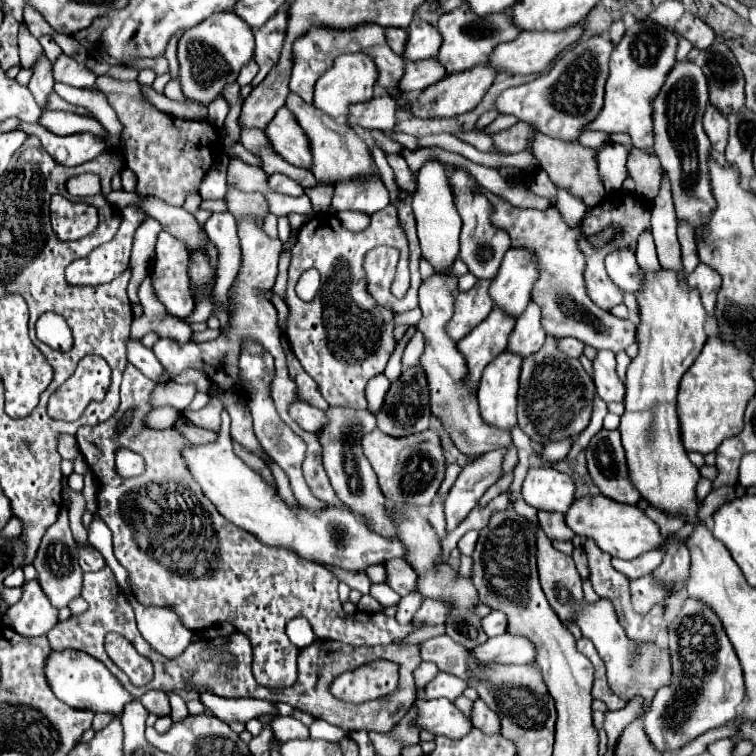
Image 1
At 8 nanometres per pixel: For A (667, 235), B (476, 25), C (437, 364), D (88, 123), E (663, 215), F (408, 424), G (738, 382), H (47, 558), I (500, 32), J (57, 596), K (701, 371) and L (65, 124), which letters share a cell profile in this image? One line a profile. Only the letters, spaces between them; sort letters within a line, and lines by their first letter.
A E
B I
C
D L
F
G K
H J

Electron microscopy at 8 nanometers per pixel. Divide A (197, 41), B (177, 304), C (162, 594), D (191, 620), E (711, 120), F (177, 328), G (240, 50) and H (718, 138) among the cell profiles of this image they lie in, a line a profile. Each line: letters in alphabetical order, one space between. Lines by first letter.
A G
B
C D
E H
F

